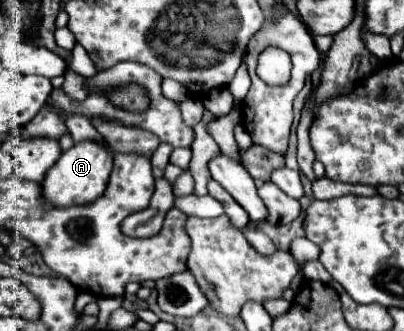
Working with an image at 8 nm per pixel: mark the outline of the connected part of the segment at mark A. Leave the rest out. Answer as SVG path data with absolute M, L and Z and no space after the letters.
M83 140L73 144L69 150L61 154L55 166L49 168L43 180L43 200L47 206L73 206L73 204L89 204L99 198L105 188L113 168L113 152L107 144L97 140Z

